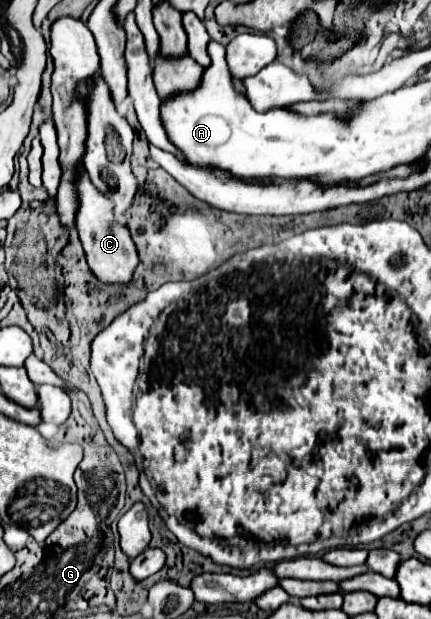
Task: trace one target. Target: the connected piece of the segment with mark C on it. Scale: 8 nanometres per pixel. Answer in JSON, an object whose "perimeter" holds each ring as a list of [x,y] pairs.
{"perimeter":[[[81,168],[81,186],[77,186],[77,194],[81,194],[81,202],[77,208],[75,228],[79,230],[79,238],[85,248],[89,268],[101,282],[107,284],[129,282],[139,260],[137,248],[131,240],[127,226],[117,222],[117,218],[113,216],[113,202],[109,202],[109,198],[89,182],[89,174],[85,174],[85,168]]]}

